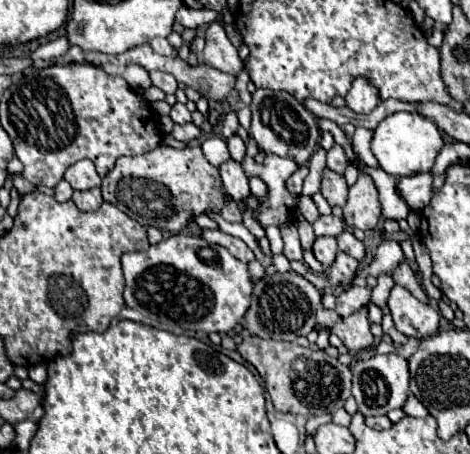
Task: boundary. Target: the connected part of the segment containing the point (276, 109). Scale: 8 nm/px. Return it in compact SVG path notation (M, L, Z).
M258 89L252 95L250 111L252 111L250 135L266 153L276 153L280 157L294 159L298 165L306 165L306 161L318 151L318 145L320 145L318 123L314 115L308 113L304 105L296 101L290 93Z

